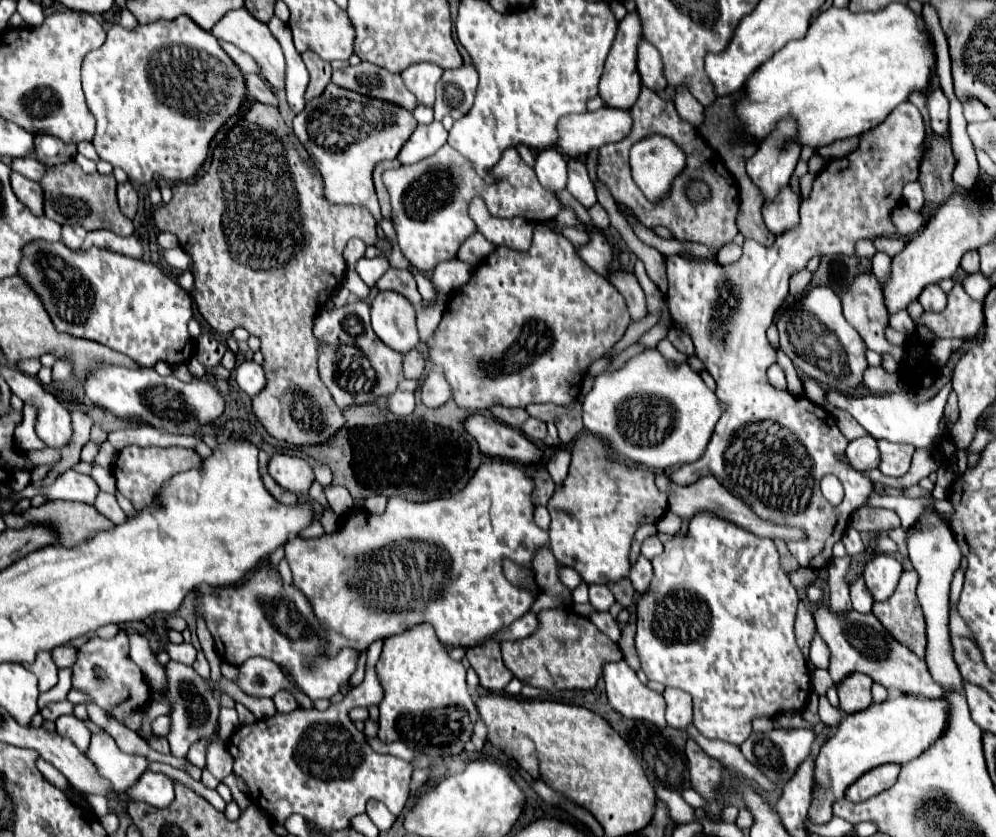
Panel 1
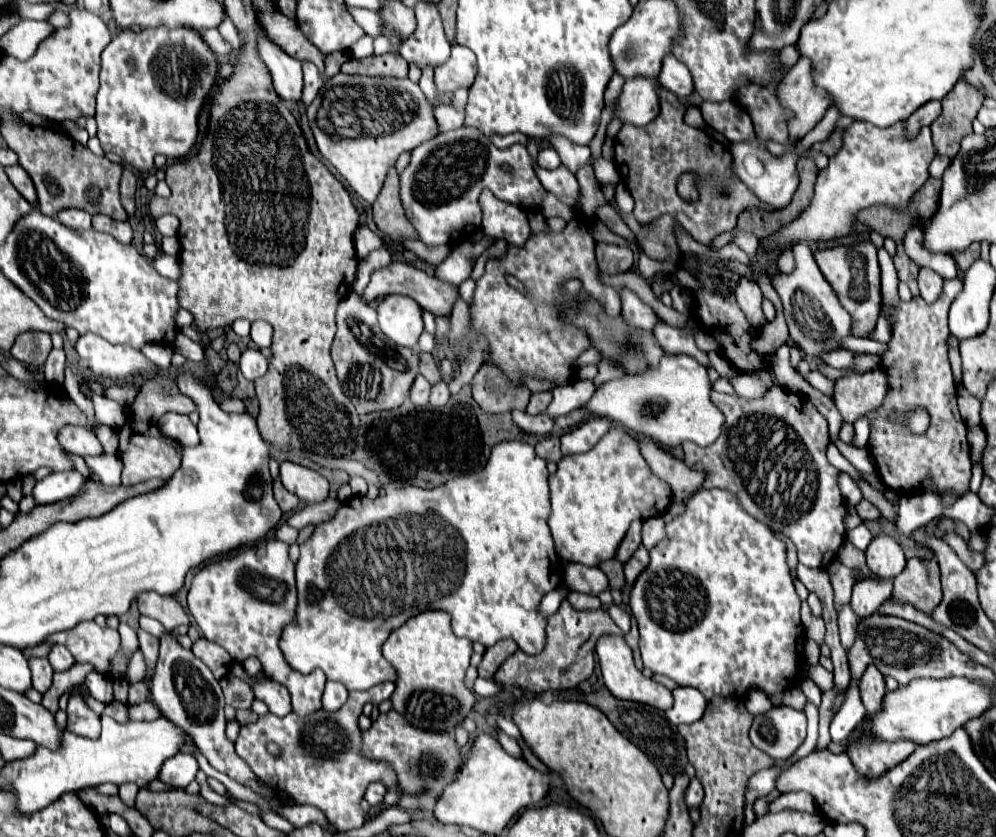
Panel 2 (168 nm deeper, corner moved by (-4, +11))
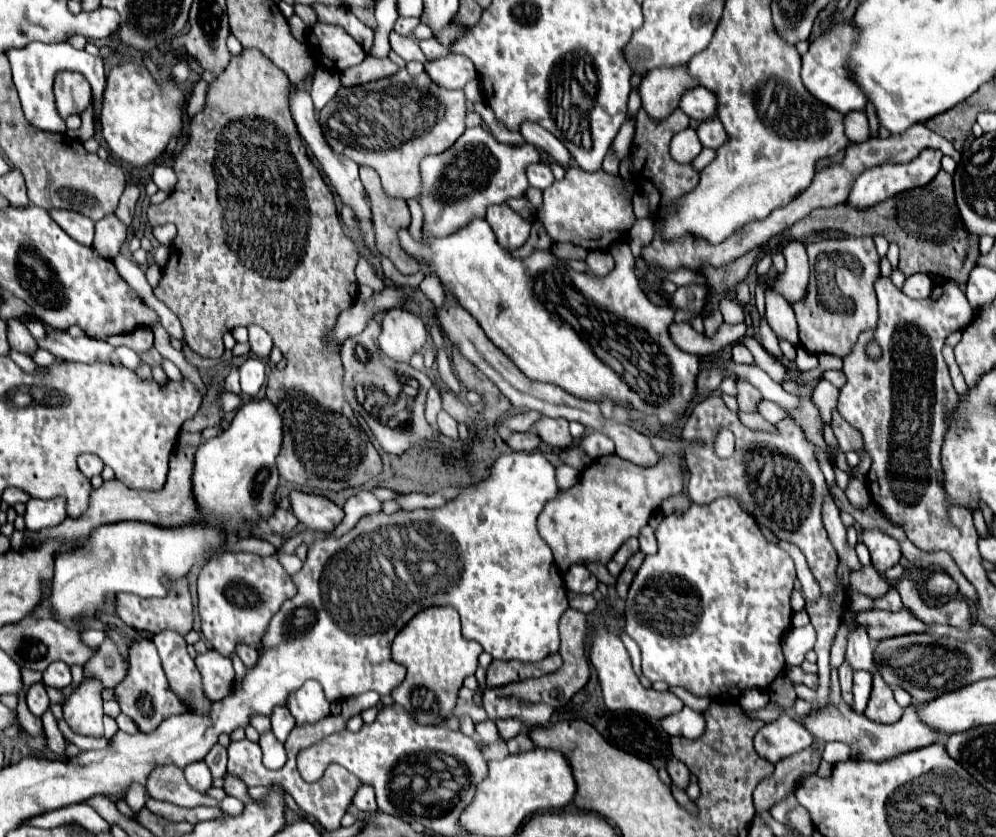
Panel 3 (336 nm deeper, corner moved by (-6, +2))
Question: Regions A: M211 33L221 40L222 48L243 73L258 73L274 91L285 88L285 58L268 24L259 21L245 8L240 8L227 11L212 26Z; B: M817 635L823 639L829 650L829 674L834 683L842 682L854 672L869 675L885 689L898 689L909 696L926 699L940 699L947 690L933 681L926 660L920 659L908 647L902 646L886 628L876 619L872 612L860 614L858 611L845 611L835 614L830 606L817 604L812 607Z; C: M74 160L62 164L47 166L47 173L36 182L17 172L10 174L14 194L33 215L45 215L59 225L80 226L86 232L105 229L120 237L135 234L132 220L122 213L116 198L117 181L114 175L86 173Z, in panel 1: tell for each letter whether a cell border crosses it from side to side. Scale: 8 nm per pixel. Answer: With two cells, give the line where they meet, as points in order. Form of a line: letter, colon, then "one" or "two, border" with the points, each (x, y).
A: two, border (221, 42), (224, 40), (231, 42), (246, 52), (258, 65), (261, 74)
B: one
C: two, border (39, 182), (42, 190), (44, 214)

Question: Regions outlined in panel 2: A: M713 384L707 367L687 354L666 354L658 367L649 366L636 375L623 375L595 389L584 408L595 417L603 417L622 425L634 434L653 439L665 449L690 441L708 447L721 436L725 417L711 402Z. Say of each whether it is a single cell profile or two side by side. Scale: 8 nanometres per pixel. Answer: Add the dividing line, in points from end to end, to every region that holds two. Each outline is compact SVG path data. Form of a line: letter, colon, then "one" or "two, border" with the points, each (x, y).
A: one

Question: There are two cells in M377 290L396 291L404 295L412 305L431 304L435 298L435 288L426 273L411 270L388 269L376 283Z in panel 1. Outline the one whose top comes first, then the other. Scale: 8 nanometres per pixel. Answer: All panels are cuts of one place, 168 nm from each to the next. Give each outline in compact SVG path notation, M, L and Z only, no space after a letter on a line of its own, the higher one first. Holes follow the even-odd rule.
M390 268L378 279L376 287L380 291L396 291L404 295L414 306L422 303L421 293L418 291L411 270Z
M411 268L411 273L416 281L418 291L421 293L421 302L431 304L435 298L435 288L430 277L426 273L418 272L416 268Z

